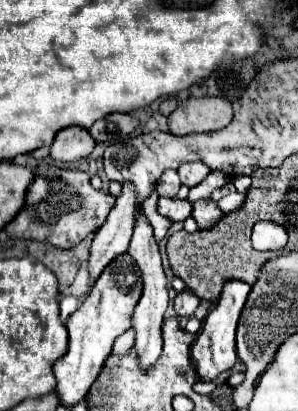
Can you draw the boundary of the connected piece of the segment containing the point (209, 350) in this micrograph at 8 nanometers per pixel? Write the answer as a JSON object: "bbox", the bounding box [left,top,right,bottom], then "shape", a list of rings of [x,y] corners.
{"bbox":[191,281,251,383],"shape":[[[227,281],[217,305],[211,309],[211,313],[203,319],[199,333],[195,335],[195,343],[191,347],[191,361],[197,369],[197,377],[203,383],[215,381],[221,373],[233,369],[237,363],[237,351],[235,351],[235,329],[241,315],[241,309],[249,297],[251,287],[243,281]]]}

